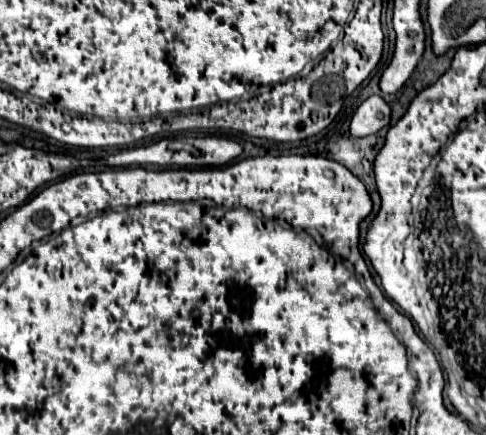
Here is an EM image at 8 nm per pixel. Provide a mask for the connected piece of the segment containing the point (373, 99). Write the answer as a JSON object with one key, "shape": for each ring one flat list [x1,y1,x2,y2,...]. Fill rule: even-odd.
{"shape":[[369,96,351,118,351,134,355,138,363,138,389,126,389,122,391,106,381,96]]}

